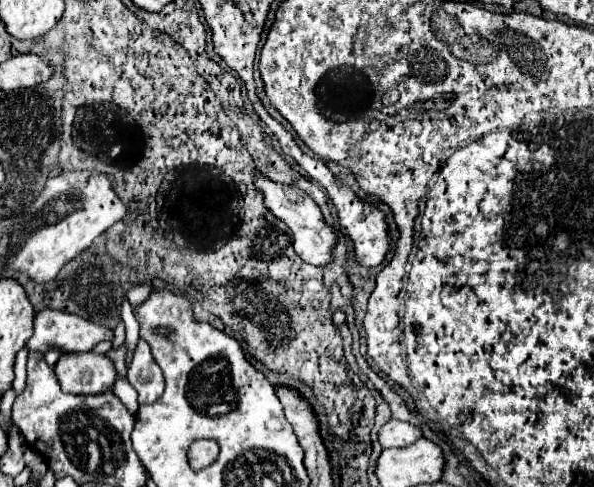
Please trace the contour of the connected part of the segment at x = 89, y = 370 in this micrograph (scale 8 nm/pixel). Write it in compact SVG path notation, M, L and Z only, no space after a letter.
M61 353L53 369L61 389L75 395L111 391L117 375L113 361L101 353Z

